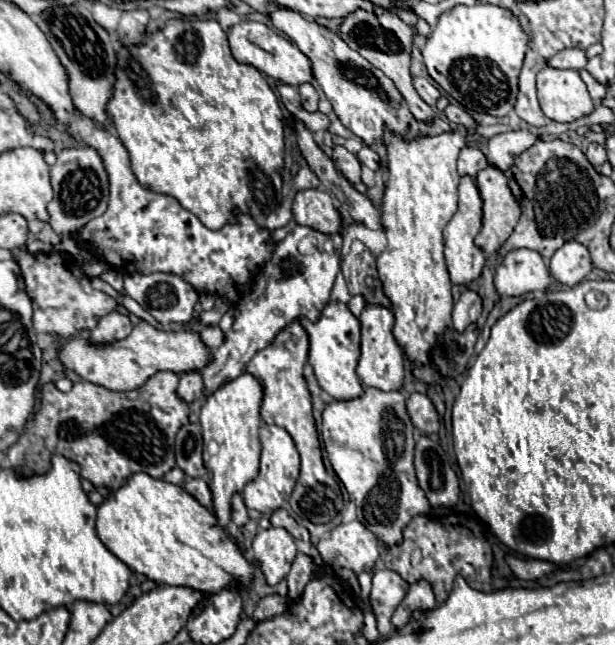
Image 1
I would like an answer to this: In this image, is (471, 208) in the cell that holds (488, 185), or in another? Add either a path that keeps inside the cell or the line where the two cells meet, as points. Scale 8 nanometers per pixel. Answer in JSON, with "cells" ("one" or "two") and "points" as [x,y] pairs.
{"cells":"two","points":[[476,176],[477,187],[483,200],[483,218],[482,229],[479,231],[475,243],[483,249],[486,256]]}

